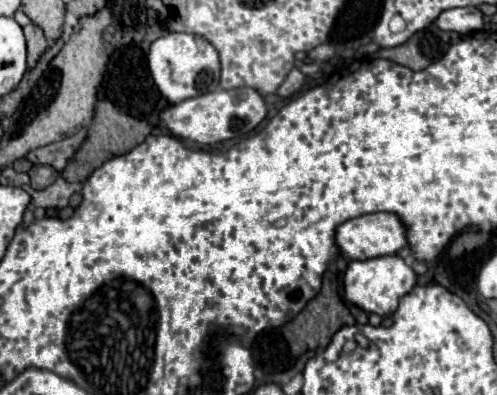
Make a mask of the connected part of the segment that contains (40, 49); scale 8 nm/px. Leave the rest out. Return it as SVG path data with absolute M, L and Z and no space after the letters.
M36 24L24 26L24 36L28 42L28 70L32 70L38 64L40 56L48 50L48 40Z

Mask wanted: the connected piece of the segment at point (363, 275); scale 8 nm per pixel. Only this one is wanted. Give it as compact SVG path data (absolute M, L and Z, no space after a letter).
M398 254L378 256L370 260L352 260L344 274L344 298L368 314L386 316L396 312L400 296L412 292L414 284L416 284L414 270Z

